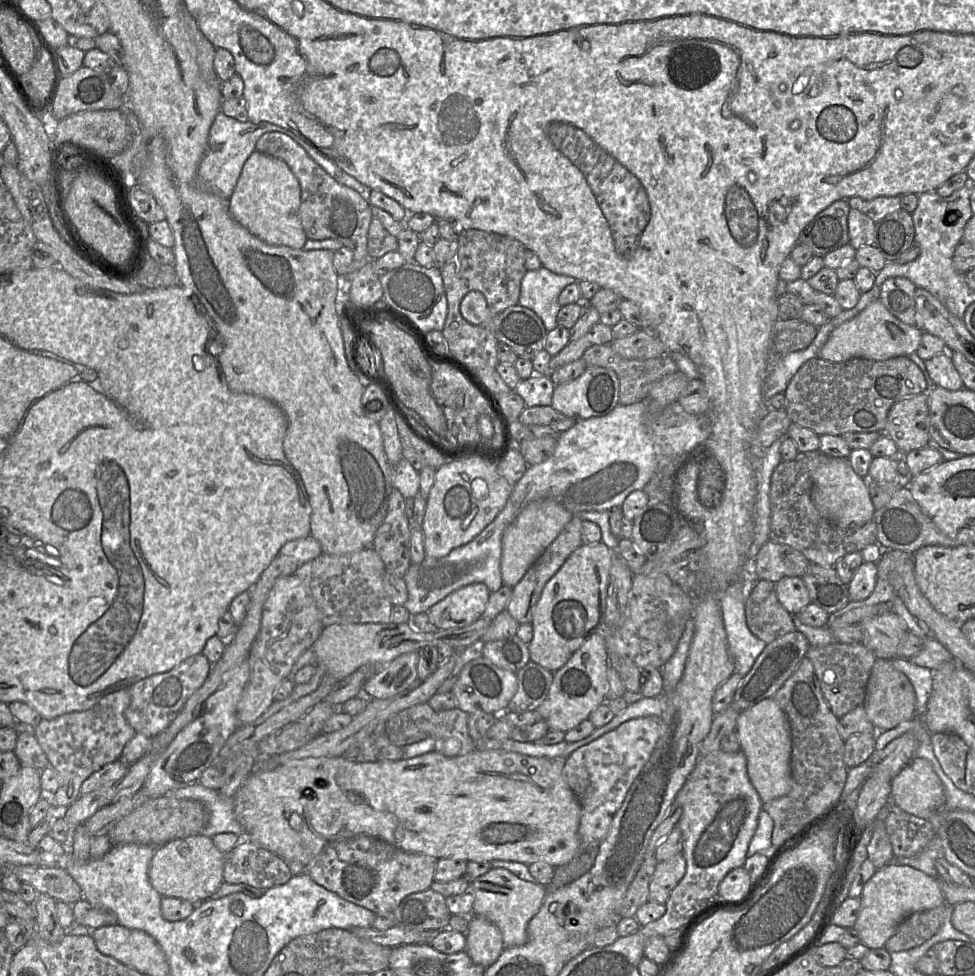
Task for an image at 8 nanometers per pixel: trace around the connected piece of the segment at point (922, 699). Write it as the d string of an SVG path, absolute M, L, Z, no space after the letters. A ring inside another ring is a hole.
M895 657L891 660L893 666L910 680L916 694L917 713L924 714L933 689L934 671L917 666L908 659Z

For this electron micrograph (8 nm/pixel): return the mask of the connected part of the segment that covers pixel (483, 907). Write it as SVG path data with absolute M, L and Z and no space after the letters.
M491 868L471 883L470 891L475 897L472 915L493 922L501 931L507 948L521 946L527 942L528 923L541 908L547 887L538 882L524 881L504 868Z

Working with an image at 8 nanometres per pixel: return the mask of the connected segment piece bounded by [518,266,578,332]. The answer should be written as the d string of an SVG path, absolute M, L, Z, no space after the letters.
M544 266L537 270L528 270L521 282L518 305L535 312L535 314L542 320L546 331L549 332L557 326L557 313L562 307L558 303L559 294L567 285L576 282L578 282L578 280L575 278L554 273Z

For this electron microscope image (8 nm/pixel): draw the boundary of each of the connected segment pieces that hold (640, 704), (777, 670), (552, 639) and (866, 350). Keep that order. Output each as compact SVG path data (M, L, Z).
M662 694L657 697L642 697L639 701L628 704L628 706L622 712L614 715L612 720L607 724L603 725L602 727L595 727L594 731L586 738L573 743L567 743L567 746L563 749L561 757L566 759L579 747L595 740L604 733L618 727L625 721L638 717L661 716L662 712Z
M797 630L767 644L755 660L750 671L743 676L729 707L741 713L766 698L772 698L785 681L797 670L801 661L806 657L809 647L807 637Z
M583 544L574 550L545 584L532 617L530 660L555 672L592 634L602 631L613 550L606 544Z
M874 300L857 316L831 333L818 357L830 362L844 362L853 358L882 361L910 356L916 353L922 335L923 331L920 328L903 323L894 317L879 300Z

